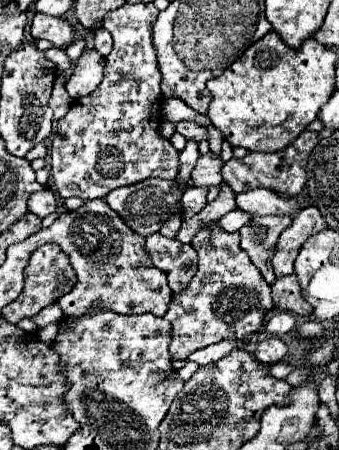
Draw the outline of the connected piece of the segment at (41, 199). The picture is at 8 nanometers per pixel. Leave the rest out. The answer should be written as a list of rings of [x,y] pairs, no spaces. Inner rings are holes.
[[[43,189],[31,195],[29,199],[29,211],[35,213],[37,217],[47,217],[49,213],[55,211],[55,195],[51,189]]]

